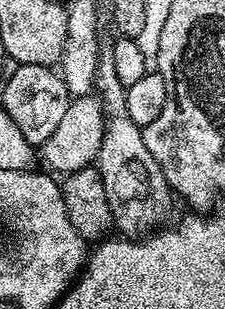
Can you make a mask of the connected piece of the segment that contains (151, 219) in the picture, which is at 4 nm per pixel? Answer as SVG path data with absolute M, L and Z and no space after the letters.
M108 41L98 46L95 92L104 104L106 121L105 135L101 140L95 166L104 183L104 193L109 210L112 211L115 230L118 229L122 232L119 234L126 237L138 237L159 230L171 220L170 212L174 209L176 197L156 159L152 158L144 146L141 126L132 122L128 115L126 88L117 78L113 50L113 44Z

